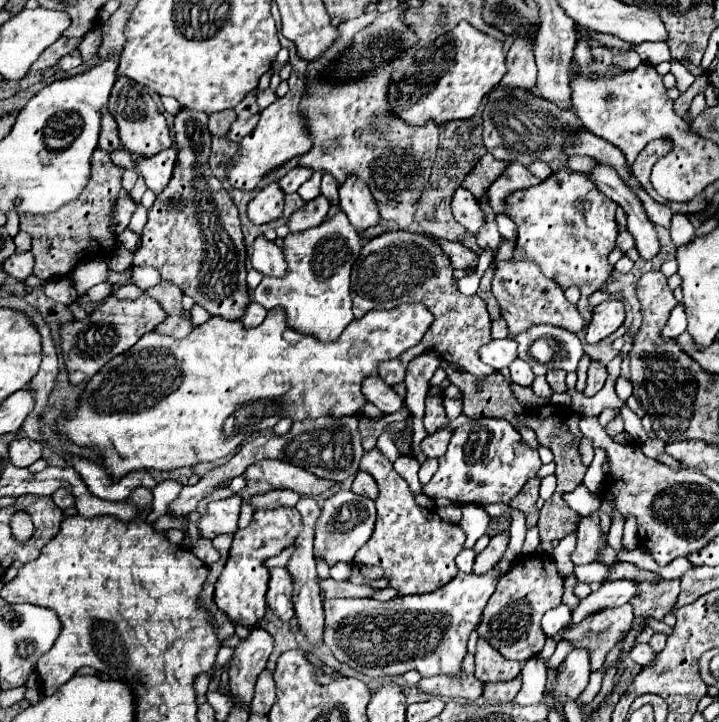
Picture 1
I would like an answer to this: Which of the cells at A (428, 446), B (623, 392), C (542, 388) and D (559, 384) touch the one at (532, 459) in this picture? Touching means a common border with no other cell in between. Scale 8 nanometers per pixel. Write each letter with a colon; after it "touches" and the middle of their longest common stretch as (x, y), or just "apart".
A: touches (448, 445)
B: apart
C: apart
D: apart

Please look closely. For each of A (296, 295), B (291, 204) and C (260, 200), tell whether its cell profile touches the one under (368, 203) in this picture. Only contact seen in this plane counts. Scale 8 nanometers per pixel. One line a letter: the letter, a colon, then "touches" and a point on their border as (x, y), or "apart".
A: touches (349, 221)
B: apart
C: apart

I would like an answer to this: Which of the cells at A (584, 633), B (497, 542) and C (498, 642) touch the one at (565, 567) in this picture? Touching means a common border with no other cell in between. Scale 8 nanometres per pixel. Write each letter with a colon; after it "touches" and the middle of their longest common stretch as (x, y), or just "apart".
A: apart
B: apart
C: touches (557, 567)

